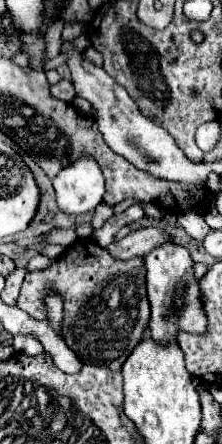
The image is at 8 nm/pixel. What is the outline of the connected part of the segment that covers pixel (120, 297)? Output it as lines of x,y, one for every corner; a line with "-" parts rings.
79,238
47,270
27,272
19,295
21,310
29,312
35,320
45,318
43,294
49,284
53,284
65,298
63,340
77,354
77,358
83,364
101,364
113,372
121,370
127,356
141,342
149,322
143,258
131,258
125,262
115,260
91,238

